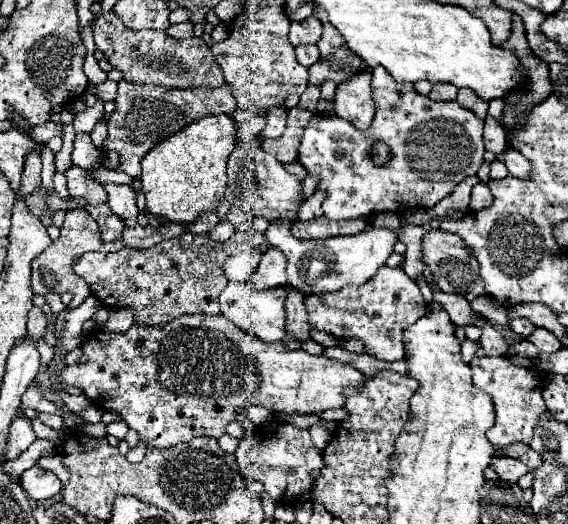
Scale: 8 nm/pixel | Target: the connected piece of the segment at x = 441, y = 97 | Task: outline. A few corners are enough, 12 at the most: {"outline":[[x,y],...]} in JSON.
{"outline":[[449,83],[433,85],[429,99],[455,101],[457,87]]}

